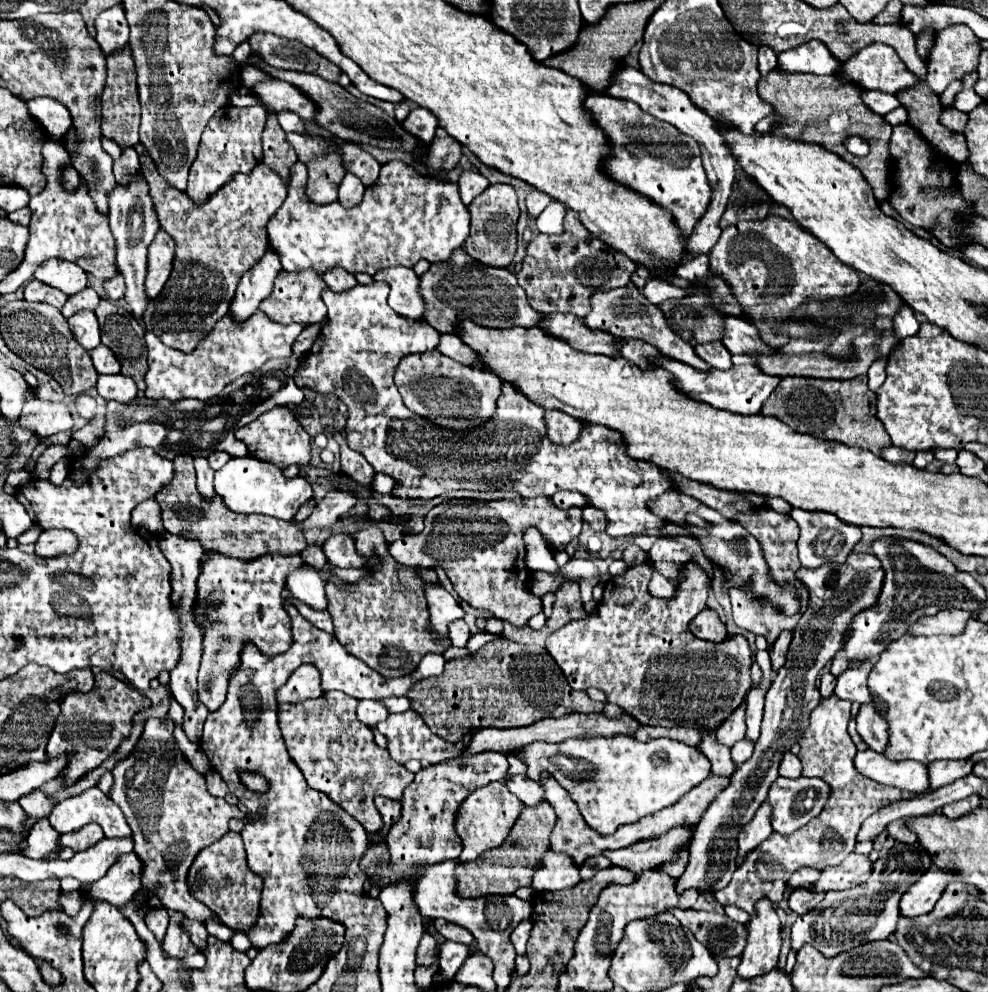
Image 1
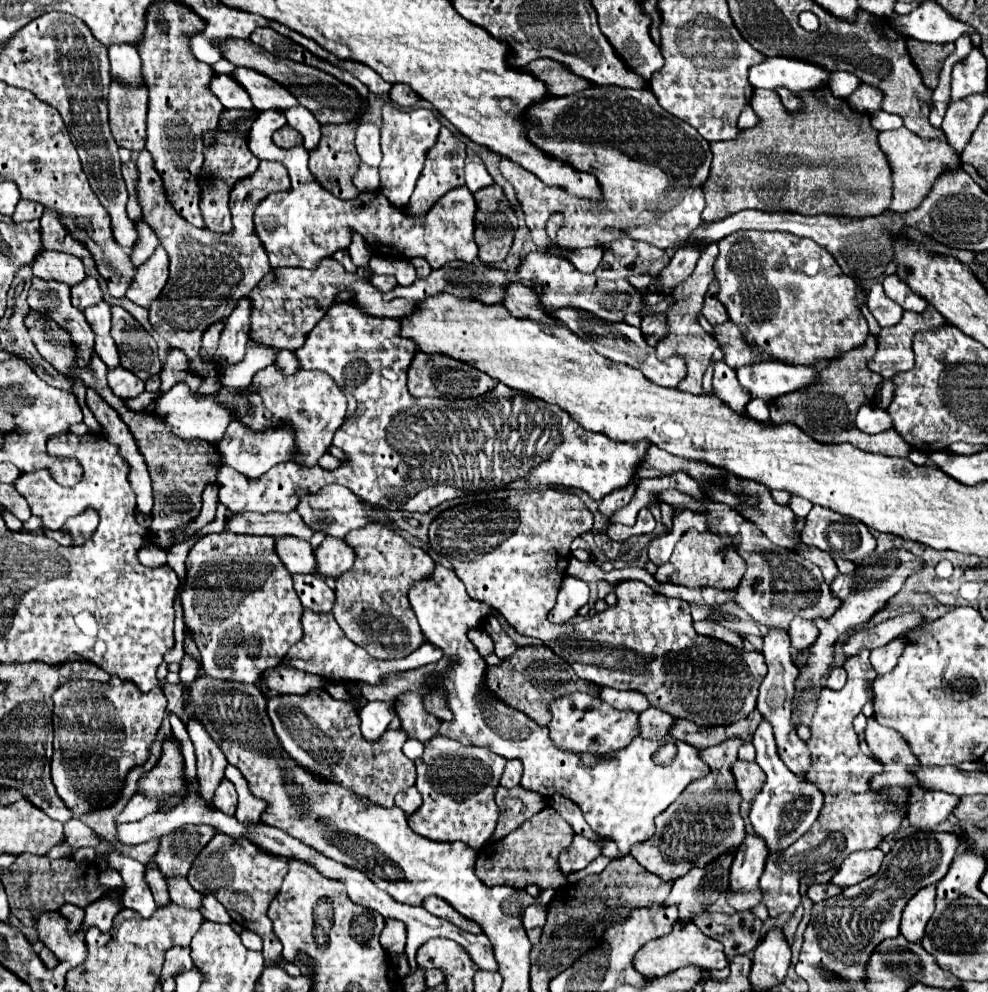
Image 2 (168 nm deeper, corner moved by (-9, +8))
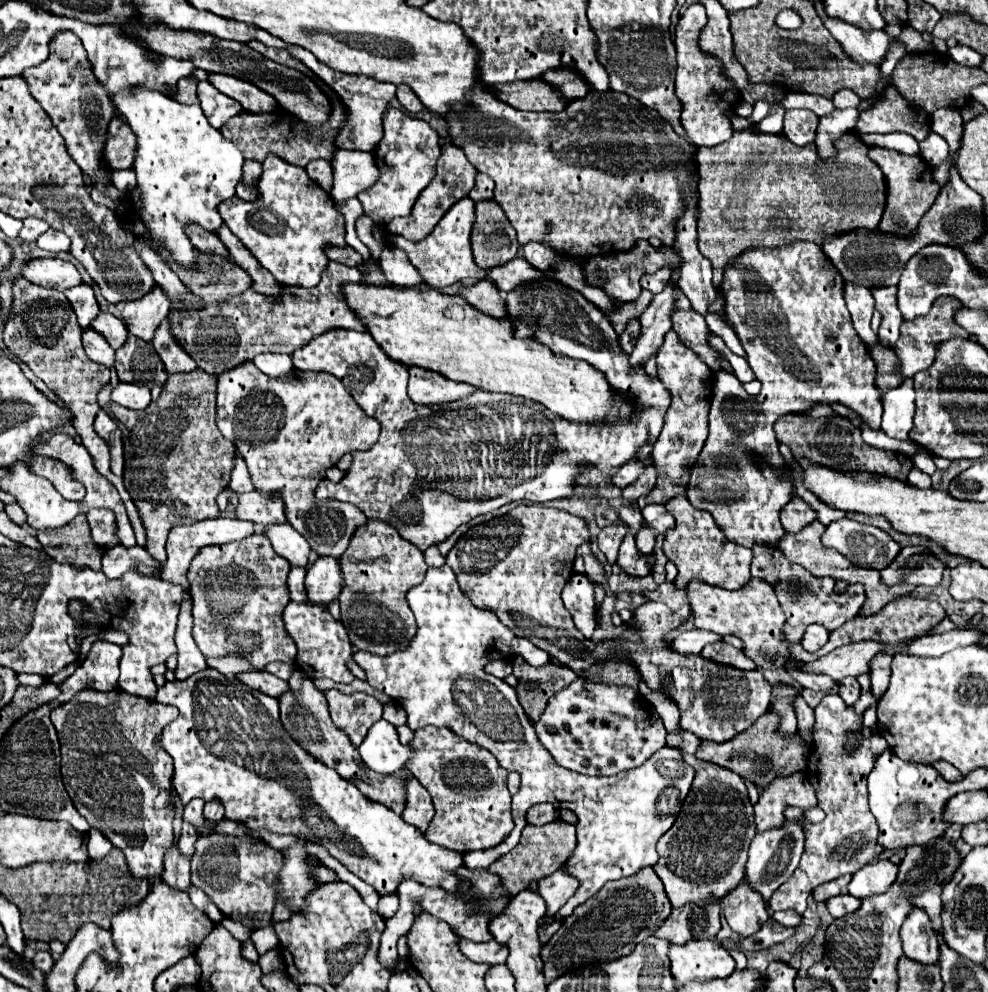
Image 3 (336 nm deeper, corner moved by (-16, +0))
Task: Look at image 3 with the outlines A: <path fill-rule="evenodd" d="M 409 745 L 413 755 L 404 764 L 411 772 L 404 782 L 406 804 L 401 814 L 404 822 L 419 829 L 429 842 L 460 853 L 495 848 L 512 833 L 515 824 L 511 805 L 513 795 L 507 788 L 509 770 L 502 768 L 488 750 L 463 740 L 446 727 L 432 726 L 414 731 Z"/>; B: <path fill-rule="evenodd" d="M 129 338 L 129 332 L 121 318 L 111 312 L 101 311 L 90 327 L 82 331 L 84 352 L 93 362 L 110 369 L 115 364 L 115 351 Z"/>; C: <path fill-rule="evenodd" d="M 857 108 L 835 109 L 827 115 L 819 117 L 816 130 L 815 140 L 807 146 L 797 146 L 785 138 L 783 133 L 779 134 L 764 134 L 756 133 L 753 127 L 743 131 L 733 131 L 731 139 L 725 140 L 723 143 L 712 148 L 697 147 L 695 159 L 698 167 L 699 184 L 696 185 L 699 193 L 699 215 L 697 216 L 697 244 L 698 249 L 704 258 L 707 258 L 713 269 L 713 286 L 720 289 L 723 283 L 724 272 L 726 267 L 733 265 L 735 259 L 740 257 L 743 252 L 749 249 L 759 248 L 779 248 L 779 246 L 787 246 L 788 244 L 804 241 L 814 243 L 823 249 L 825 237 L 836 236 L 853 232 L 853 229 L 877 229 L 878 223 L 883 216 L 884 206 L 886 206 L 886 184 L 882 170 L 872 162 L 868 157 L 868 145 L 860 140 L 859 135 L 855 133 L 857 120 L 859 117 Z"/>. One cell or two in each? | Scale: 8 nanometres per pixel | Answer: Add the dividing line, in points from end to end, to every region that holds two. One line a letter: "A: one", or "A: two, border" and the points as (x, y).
A: two, border (411, 772), (429, 793), (434, 807), (433, 818), (429, 822), (425, 833)
B: two, border (90, 327), (95, 329), (115, 350)
C: two, border (854, 131), (846, 131), (834, 143), (836, 154), (831, 159), (822, 160), (813, 143)

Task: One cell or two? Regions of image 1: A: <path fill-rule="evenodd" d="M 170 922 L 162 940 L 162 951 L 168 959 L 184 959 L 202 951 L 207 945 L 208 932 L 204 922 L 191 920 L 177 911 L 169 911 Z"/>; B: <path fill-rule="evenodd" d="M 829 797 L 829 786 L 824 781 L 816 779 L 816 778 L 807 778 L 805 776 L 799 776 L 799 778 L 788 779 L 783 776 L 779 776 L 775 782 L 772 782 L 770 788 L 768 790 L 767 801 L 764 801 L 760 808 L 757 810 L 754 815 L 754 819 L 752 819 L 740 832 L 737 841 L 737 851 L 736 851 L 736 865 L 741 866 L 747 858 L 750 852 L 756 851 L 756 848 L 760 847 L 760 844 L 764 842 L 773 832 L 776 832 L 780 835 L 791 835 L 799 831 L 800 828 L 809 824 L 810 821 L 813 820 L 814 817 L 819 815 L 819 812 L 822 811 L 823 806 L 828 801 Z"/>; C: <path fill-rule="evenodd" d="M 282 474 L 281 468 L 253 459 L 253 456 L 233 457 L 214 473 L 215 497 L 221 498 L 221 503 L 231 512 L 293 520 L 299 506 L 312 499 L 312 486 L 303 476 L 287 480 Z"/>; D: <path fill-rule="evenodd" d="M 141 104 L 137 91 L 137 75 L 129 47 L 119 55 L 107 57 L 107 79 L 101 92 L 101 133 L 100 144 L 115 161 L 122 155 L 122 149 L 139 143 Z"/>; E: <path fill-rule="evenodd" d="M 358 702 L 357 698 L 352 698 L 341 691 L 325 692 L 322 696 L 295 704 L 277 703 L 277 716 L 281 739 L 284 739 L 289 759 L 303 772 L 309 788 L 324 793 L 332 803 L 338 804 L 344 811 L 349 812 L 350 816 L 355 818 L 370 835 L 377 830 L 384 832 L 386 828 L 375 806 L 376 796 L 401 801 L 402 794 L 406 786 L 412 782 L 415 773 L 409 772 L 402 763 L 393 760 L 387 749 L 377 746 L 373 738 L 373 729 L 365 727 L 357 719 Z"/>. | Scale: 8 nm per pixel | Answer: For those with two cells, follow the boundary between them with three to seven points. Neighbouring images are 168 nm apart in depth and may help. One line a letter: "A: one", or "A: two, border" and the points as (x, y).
A: two, border (184, 917), (180, 924), (187, 933), (188, 938), (199, 950)
B: two, border (767, 800), (769, 807), (768, 823), (773, 831)
C: one
D: two, border (102, 136), (113, 139), (122, 148)
E: one

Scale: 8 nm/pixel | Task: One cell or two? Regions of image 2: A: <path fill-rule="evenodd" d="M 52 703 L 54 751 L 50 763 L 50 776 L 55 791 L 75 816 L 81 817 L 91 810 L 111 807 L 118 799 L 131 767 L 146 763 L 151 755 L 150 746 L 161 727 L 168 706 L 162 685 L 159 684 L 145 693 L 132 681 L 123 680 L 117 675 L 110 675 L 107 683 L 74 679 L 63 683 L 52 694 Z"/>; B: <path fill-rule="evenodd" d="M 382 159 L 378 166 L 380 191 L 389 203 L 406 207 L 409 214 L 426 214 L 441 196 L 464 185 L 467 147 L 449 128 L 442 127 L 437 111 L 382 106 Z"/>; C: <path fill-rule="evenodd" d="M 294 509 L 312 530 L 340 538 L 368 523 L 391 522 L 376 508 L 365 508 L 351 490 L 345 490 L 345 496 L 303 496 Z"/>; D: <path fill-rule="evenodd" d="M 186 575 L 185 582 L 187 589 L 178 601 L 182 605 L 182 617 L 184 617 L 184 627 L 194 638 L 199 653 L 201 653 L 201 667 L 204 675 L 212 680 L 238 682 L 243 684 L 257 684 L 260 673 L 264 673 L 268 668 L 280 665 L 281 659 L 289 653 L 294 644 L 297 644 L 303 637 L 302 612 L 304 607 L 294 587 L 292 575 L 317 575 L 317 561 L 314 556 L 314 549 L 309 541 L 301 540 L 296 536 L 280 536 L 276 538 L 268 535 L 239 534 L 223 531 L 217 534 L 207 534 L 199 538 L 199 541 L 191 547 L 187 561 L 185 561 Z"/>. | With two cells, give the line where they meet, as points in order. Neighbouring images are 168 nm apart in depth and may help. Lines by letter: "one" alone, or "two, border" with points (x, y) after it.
A: one
B: two, border (442, 127), (426, 153), (423, 167), (406, 206)
C: one
D: two, border (276, 539), (274, 547), (278, 558), (292, 574)

